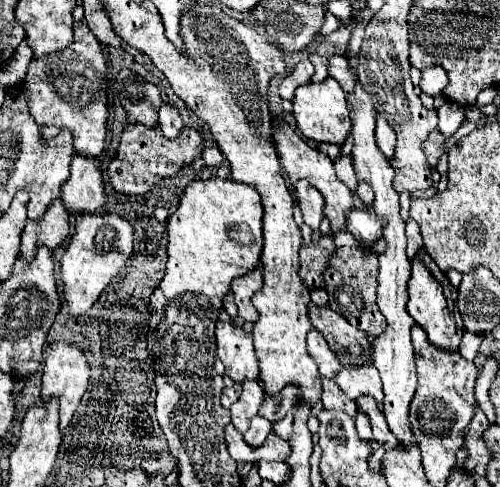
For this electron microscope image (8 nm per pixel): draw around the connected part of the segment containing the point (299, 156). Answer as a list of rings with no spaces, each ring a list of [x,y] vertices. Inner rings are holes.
[[[278,121],[274,127],[272,127],[272,143],[276,147],[276,153],[278,153],[278,159],[280,159],[280,165],[286,169],[288,177],[292,183],[298,183],[300,179],[306,179],[310,185],[314,185],[324,201],[326,201],[326,217],[330,219],[330,227],[334,231],[346,231],[346,215],[352,211],[352,209],[364,209],[364,201],[354,193],[350,191],[334,173],[334,165],[332,165],[332,159],[322,153],[320,149],[308,145],[306,139],[302,139],[286,121]]]

